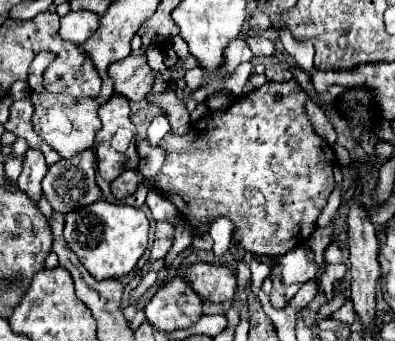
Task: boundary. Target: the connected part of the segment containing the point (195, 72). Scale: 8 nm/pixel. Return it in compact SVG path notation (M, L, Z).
M201 67L187 69L183 79L185 79L185 83L187 83L187 87L189 87L191 91L197 91L197 89L203 85L203 81L205 81L205 71L203 71Z

